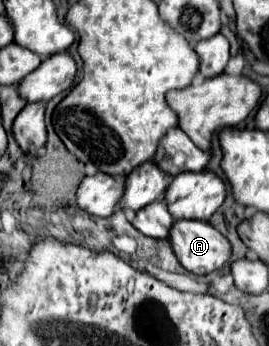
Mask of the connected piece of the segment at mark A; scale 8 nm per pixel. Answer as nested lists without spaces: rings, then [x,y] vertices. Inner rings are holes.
[[[177,220],[169,242],[181,266],[197,276],[219,270],[231,258],[229,240],[209,222]]]

